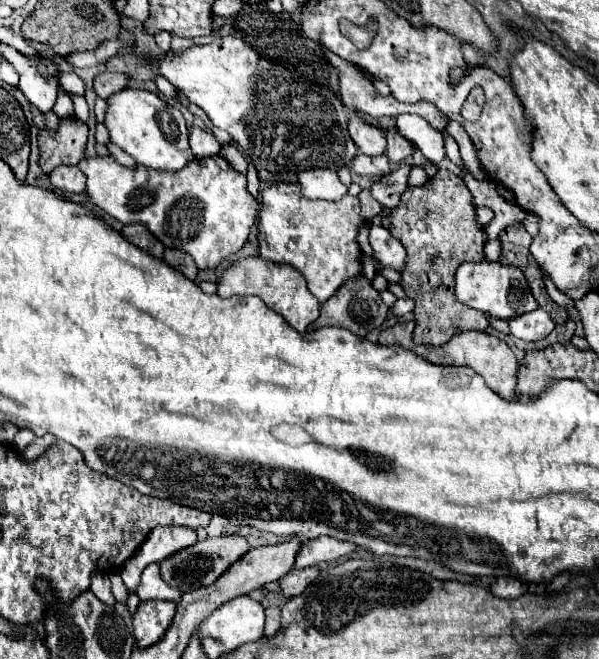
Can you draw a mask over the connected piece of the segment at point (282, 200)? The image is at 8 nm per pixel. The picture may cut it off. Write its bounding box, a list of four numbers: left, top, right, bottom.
[258,183,364,303]

